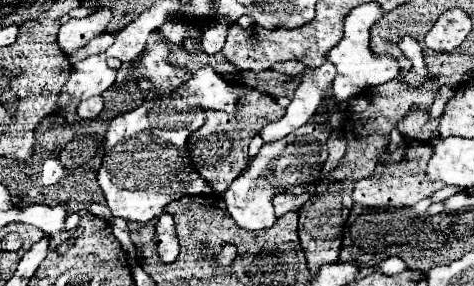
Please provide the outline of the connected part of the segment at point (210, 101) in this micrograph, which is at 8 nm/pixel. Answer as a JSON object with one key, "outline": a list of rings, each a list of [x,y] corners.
{"outline":[[[206,66],[192,72],[190,80],[166,96],[156,96],[136,110],[116,116],[104,136],[104,160],[98,172],[98,182],[112,216],[124,218],[126,222],[150,222],[164,212],[166,204],[182,196],[212,194],[214,188],[198,176],[190,160],[188,136],[204,124],[204,110],[236,114],[240,110],[238,102],[252,90],[250,86],[230,84],[214,68]]]}

